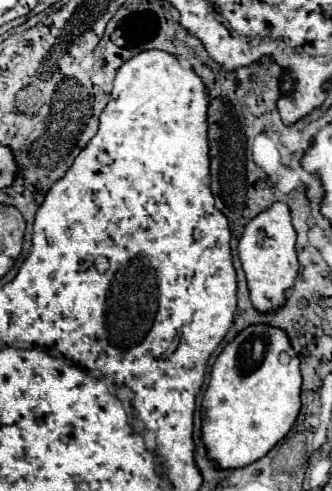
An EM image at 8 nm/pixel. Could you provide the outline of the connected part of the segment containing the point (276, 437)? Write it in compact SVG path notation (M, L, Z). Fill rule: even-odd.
M249 326L225 346L211 370L211 382L203 396L203 426L201 440L207 448L207 458L217 468L243 468L263 458L295 424L301 409L302 375L300 360L295 356L287 334L271 326Z

